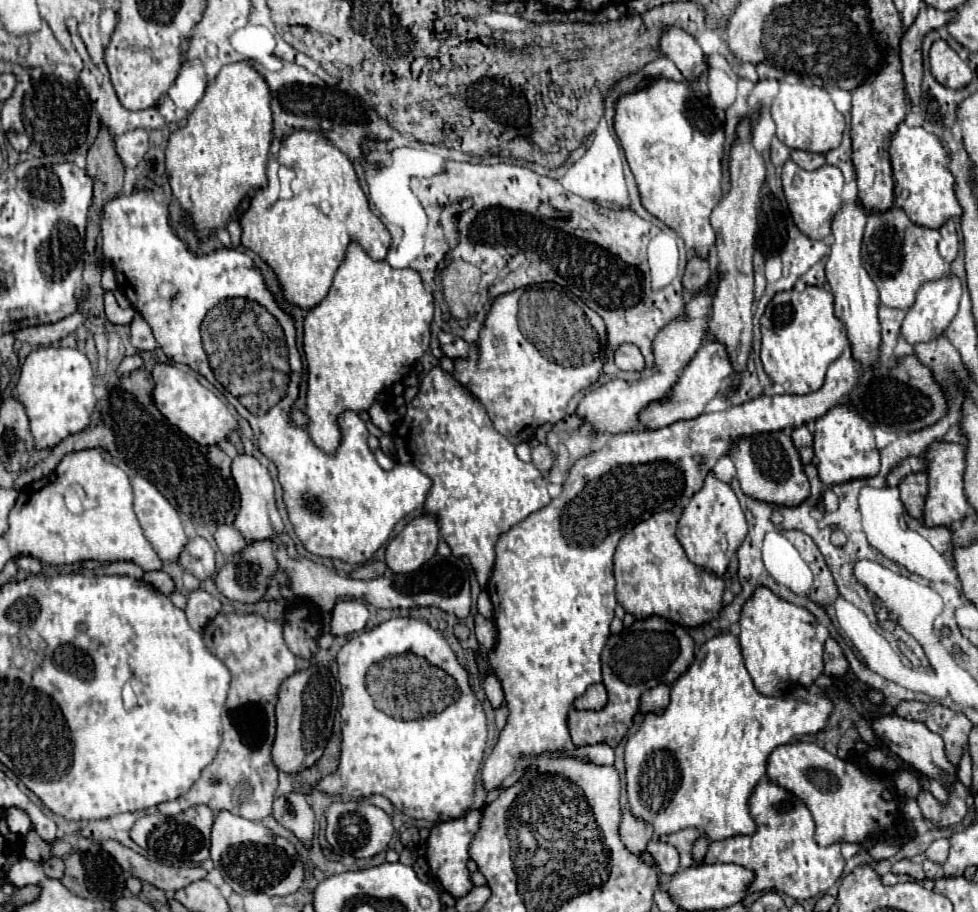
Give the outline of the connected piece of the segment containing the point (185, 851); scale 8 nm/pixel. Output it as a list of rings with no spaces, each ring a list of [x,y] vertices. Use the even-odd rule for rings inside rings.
[[[199,804],[195,808],[189,808],[185,812],[179,812],[175,816],[163,816],[163,814],[147,814],[137,818],[137,822],[131,828],[131,838],[137,842],[149,856],[167,862],[167,864],[201,864],[209,858],[209,834],[213,826],[215,814]]]

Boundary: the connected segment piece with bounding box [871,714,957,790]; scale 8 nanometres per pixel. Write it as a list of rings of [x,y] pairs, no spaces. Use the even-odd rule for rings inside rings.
[[[897,714],[885,716],[885,718],[877,720],[877,722],[873,722],[871,726],[873,726],[873,730],[875,730],[875,734],[877,734],[877,738],[881,740],[883,746],[887,746],[891,752],[895,752],[907,764],[915,766],[927,778],[943,782],[949,790],[953,788],[955,778],[957,778],[957,766],[947,760],[945,744],[943,744],[943,738],[939,734],[931,732],[923,722],[911,722],[911,720],[905,720],[905,718],[897,716]]]

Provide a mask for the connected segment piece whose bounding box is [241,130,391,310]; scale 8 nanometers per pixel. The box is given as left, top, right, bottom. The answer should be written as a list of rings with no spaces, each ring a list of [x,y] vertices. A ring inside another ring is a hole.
[[[299,130],[281,140],[277,160],[269,160],[267,178],[267,188],[261,188],[255,194],[249,210],[241,218],[243,246],[261,256],[267,262],[267,266],[275,272],[275,278],[283,290],[283,298],[289,304],[299,306],[301,310],[311,310],[327,296],[333,276],[345,258],[349,242],[357,242],[373,260],[385,260],[391,244],[391,234],[385,228],[385,224],[371,212],[351,160],[341,150],[337,150],[321,132],[311,134],[307,130]],[[279,166],[287,166],[297,174],[293,180],[291,200],[271,200],[271,186],[275,186]]]

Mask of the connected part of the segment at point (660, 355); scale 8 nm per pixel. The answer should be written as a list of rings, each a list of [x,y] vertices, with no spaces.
[[[705,290],[695,294],[685,310],[685,318],[681,320],[675,320],[671,322],[669,326],[665,326],[655,342],[653,342],[653,354],[655,354],[655,372],[647,378],[641,378],[637,380],[635,384],[625,384],[623,380],[615,378],[615,380],[609,380],[607,384],[599,386],[597,390],[589,392],[581,404],[579,404],[579,410],[577,414],[593,426],[593,432],[631,432],[639,426],[639,420],[637,420],[637,414],[653,400],[663,400],[667,398],[669,390],[673,388],[673,384],[677,382],[677,376],[681,374],[681,370],[685,368],[685,364],[693,358],[693,354],[699,350],[699,346],[703,344],[705,340],[705,334],[707,334],[707,314],[709,314],[709,308],[711,308],[711,300],[713,296],[709,296]]]

